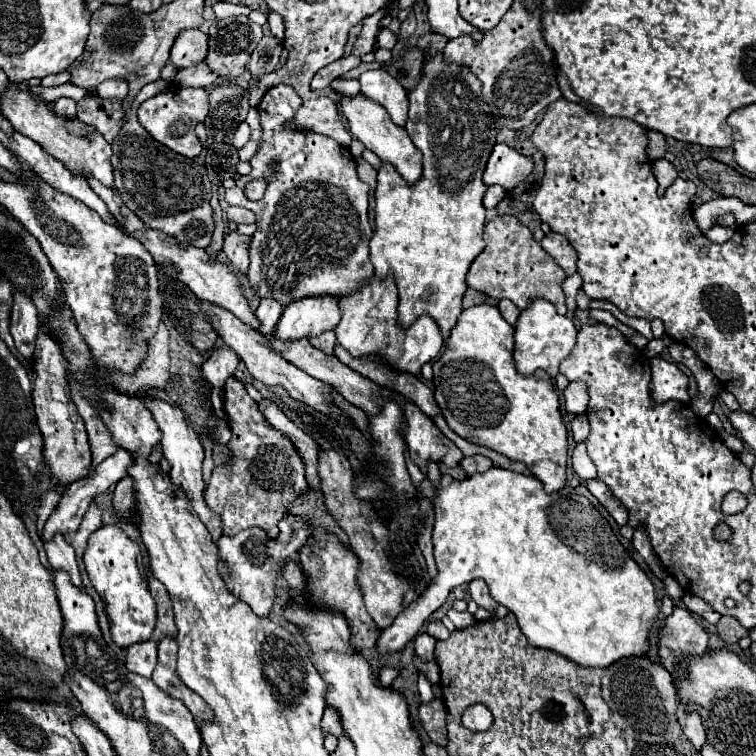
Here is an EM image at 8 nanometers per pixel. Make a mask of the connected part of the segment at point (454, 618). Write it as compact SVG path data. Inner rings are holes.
M451 608L448 610L446 615L454 623L457 629L466 628L468 626L473 625L476 622L474 616L468 613L467 611L458 612Z

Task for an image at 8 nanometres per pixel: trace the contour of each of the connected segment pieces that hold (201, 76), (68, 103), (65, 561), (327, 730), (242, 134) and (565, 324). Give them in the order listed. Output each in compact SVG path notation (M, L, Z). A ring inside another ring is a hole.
M195 64L189 68L183 68L177 72L175 82L181 86L193 86L193 88L213 88L213 84L217 82L217 72L213 72L209 66L205 64Z
M57 98L55 102L55 110L57 110L57 114L61 114L61 116L67 116L67 118L75 118L75 100L71 100L71 98Z
M55 534L51 540L43 540L43 548L47 552L49 564L57 570L65 570L71 576L71 582L75 586L81 586L81 574L75 560L75 550L71 544L65 542L63 534Z
M327 706L325 714L323 714L321 728L323 728L323 734L325 734L325 736L333 734L333 736L339 738L339 736L343 734L343 728L341 728L341 724L339 724L339 716L337 716L337 712L335 712L331 706Z
M241 122L239 124L239 128L237 128L237 134L235 134L235 148L239 150L239 148L243 148L245 144L247 144L247 140L249 140L249 126L247 126L247 122Z
M535 298L519 316L515 326L515 364L517 370L525 376L535 374L535 370L545 370L551 378L559 372L559 362L573 350L575 346L575 324L567 318L557 314L555 306L545 298Z

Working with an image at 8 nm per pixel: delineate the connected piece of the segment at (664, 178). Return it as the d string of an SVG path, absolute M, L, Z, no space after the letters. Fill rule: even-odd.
M655 160L653 162L653 174L655 174L661 188L667 188L679 176L677 170L667 160Z

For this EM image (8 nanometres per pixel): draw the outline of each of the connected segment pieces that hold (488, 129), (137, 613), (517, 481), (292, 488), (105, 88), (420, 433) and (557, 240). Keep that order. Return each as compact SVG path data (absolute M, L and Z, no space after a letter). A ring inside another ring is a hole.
M435 54L431 58L427 58L423 62L423 68L421 68L421 78L419 78L419 84L407 92L409 94L409 118L407 118L407 124L405 124L405 130L409 132L413 144L423 152L423 174L417 182L407 182L401 174L397 174L395 166L389 164L389 162L383 162L381 168L379 168L379 174L377 174L377 188L375 188L375 230L373 230L373 238L371 238L371 262L375 266L375 276L379 278L385 278L387 272L393 272L395 276L395 284L397 284L397 290L399 290L399 322L403 326L409 326L413 320L417 320L419 316L427 314L431 318L437 320L437 326L441 330L441 334L445 338L449 338L453 326L457 324L459 320L459 314L461 314L461 298L467 290L467 284L465 284L465 276L467 276L467 270L471 266L471 262L479 256L479 252L485 248L485 242L483 242L483 226L485 226L485 208L481 204L483 196L485 196L485 190L487 186L483 184L481 176L483 176L483 170L485 170L485 164L487 164L487 158L495 146L495 118L493 114L489 112L489 106L485 104L483 100L483 94L481 94L481 82L477 76L473 76L473 72L469 68L465 68L463 64L457 64L457 62L445 62L443 60L443 54Z
M115 524L95 530L83 556L89 580L105 602L105 610L111 620L111 638L121 648L149 640L157 618L157 608L149 594L147 578L139 568L139 556L141 548Z
M493 466L487 472L471 474L465 480L455 480L445 474L439 490L435 492L433 506L433 550L437 576L429 582L425 594L411 602L411 606L395 618L393 626L381 632L377 642L379 652L403 650L405 644L419 632L423 622L445 602L453 588L481 578L487 582L493 600L515 614L519 628L531 646L553 650L581 666L595 668L605 668L627 656L645 656L649 646L649 628L659 614L653 584L631 560L607 520L585 496L563 492L553 492L549 496L543 490L541 480Z
M231 376L223 392L229 426L233 430L233 438L229 440L233 462L213 470L205 492L205 502L221 518L225 536L259 526L267 532L267 536L275 538L279 534L277 522L287 516L285 508L307 490L303 460L295 446L265 422L263 414L257 410L257 402L247 394L245 386L237 378Z
M105 80L97 86L97 94L101 98L119 98L119 100L123 100L127 96L127 92L129 92L129 88L123 80Z
M405 400L403 410L407 416L405 438L409 456L423 472L431 460L438 462L443 457L444 464L449 467L460 464L463 453L454 442L443 435L429 416L425 416L411 400Z
M549 232L541 240L541 246L555 258L555 262L567 272L567 276L571 276L575 272L577 254L565 236L561 236L557 232Z

